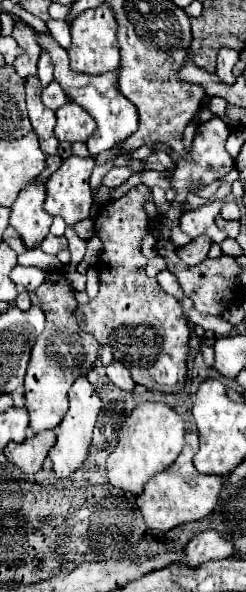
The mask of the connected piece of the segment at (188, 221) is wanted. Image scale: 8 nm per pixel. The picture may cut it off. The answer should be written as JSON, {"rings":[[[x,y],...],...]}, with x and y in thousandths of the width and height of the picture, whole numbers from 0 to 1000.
{"rings":[[[878,340],[862,346],[829,346],[813,353],[780,353],[764,360],[740,363],[732,370],[732,387],[772,400],[772,404],[797,404],[805,397],[846,397],[870,410],[894,410],[911,407],[927,397],[911,390],[894,390],[870,377],[878,363],[894,360],[902,353],[902,340]]]}

